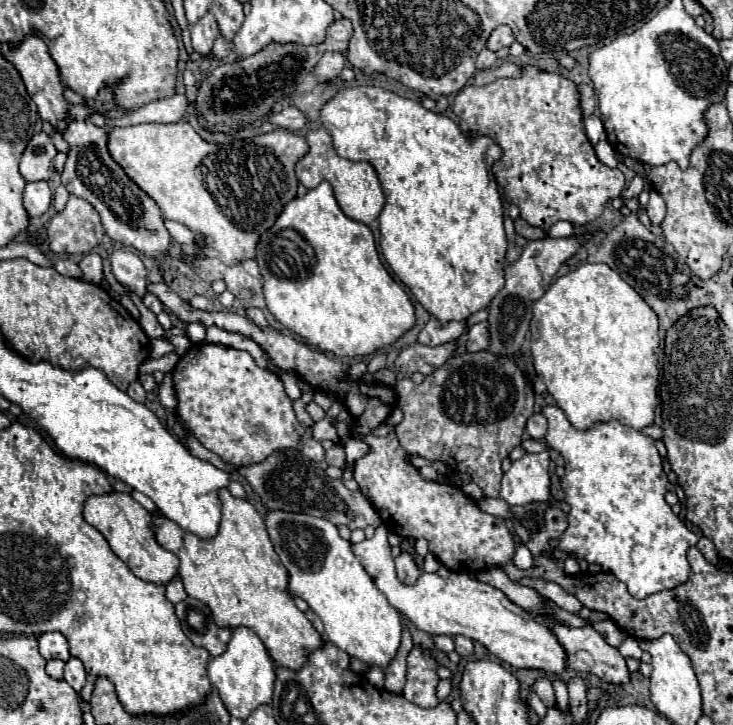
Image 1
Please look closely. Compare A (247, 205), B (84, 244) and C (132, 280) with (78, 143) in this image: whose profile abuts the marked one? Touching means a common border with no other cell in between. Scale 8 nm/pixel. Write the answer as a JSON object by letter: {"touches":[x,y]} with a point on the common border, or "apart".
{"A":{"touches":[130,178]},"B":{"touches":[90,205]},"C":{"touches":[135,251]}}

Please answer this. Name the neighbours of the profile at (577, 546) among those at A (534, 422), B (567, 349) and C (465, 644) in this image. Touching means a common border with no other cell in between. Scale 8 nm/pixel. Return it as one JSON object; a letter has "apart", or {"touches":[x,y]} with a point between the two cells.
{"A":{"touches":[547,424]},"B":{"touches":[595,423]},"C":"apart"}

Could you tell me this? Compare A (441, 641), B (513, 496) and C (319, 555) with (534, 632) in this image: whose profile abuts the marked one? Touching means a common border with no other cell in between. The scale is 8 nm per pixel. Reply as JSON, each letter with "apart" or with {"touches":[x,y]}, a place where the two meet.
{"A":{"touches":[444,635]},"B":"apart","C":{"touches":[374,581]}}

